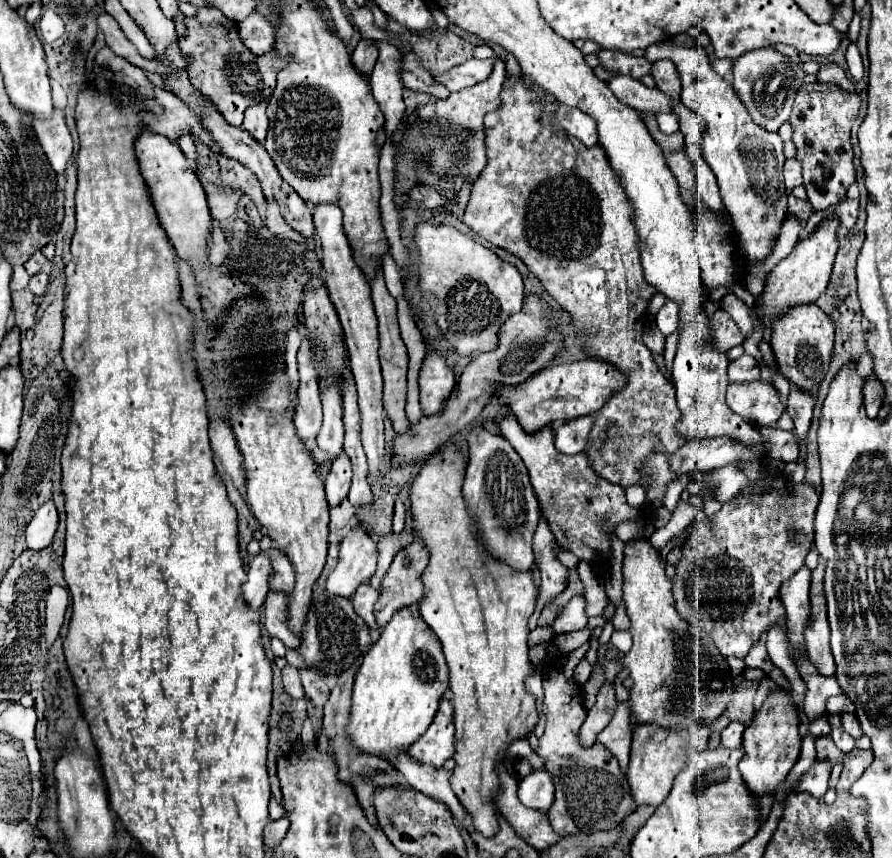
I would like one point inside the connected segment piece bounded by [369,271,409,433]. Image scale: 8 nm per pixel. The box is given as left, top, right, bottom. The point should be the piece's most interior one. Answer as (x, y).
(393, 354)

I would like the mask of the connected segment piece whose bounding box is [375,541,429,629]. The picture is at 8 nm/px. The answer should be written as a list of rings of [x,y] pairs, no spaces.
[[[421,541],[409,543],[403,551],[399,551],[381,581],[381,595],[375,603],[375,617],[379,629],[391,621],[393,613],[401,607],[419,605],[423,597],[421,573],[427,567],[427,549]]]

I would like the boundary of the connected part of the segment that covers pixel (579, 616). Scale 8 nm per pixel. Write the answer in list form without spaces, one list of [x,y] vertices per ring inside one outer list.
[[[573,597],[563,615],[555,619],[553,623],[553,629],[555,633],[571,633],[571,631],[577,631],[577,629],[583,629],[587,625],[587,615],[585,615],[585,599],[583,597]]]

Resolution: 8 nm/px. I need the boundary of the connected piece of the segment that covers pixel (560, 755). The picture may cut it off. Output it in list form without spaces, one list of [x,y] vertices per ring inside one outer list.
[[[547,663],[547,677],[543,681],[545,705],[549,709],[545,733],[539,739],[537,755],[547,761],[545,769],[553,777],[555,785],[555,803],[547,811],[553,831],[561,837],[573,833],[589,833],[613,829],[637,807],[631,799],[629,783],[625,773],[621,773],[615,755],[601,743],[585,749],[579,745],[579,729],[587,715],[579,689],[573,681],[565,679],[561,663]]]

